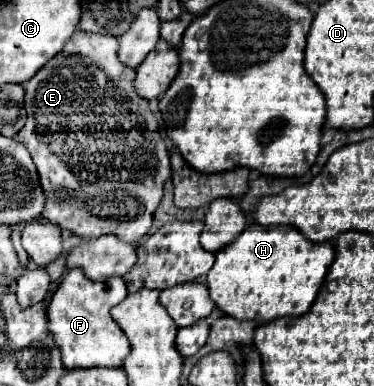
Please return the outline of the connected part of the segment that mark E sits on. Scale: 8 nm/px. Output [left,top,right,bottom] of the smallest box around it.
[16,30,170,242]

